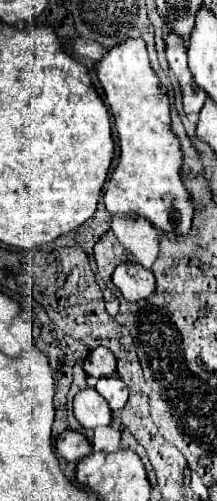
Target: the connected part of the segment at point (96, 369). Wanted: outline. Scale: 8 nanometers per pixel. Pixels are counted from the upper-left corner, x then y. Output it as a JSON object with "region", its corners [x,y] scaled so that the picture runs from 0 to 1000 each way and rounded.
{"region":[[[452,691],[442,699],[424,699],[387,723],[387,743],[406,750],[433,750],[433,754],[498,754],[535,743],[535,715],[525,707],[479,695],[479,691]]]}

